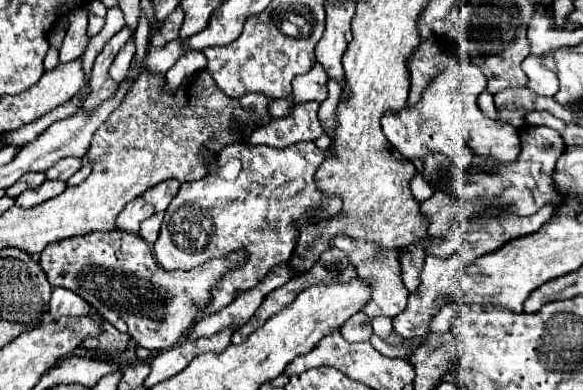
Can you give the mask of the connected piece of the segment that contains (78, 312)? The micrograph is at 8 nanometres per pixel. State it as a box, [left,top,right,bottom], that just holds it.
[48,287,90,319]

